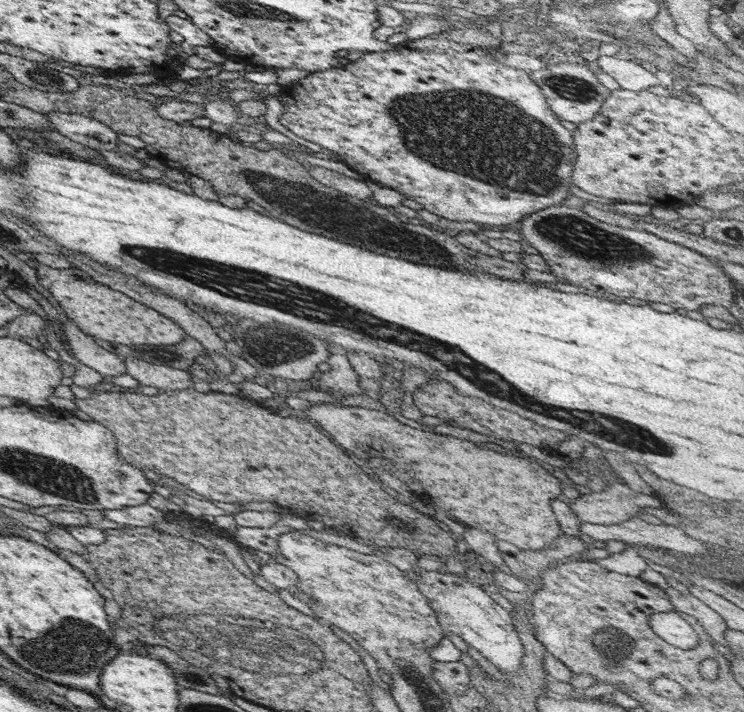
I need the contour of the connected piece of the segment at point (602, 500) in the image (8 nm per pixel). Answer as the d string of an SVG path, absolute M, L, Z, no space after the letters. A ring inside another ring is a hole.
M610 484L606 492L595 493L594 498L586 500L586 502L577 502L576 511L582 523L590 524L616 524L626 522L634 516L639 516L640 512L644 512L644 508L662 508L662 502L658 502L652 496L640 494L630 490L626 484Z

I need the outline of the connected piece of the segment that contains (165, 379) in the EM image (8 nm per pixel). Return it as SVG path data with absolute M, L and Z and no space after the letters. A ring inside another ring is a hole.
M136 354L124 359L126 372L138 380L141 386L155 387L161 392L186 390L194 387L190 373L166 365L148 364Z

